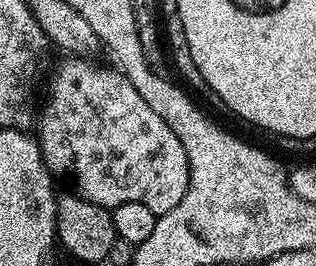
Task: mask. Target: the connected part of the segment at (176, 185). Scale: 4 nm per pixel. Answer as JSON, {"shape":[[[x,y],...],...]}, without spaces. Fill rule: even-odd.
{"shape":[[[70,54],[65,59],[50,80],[50,93],[38,116],[36,131],[38,148],[51,173],[58,178],[63,176],[74,187],[71,188],[73,195],[96,202],[96,206],[112,210],[124,206],[124,202],[140,202],[157,217],[175,208],[188,190],[190,177],[188,154],[180,138],[176,138],[176,134],[168,130],[168,122],[136,94],[136,86],[132,86],[117,67],[105,68],[97,64],[97,59],[85,56]]]}

